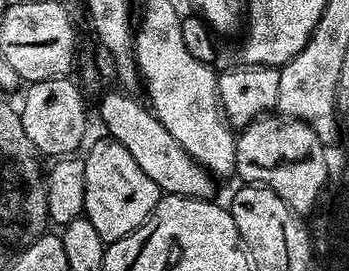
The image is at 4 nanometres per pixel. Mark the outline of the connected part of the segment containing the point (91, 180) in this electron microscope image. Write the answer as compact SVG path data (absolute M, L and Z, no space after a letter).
M102 137L84 158L84 218L92 221L96 233L109 245L132 233L154 212L160 192L156 181L136 165L132 153L114 139Z

